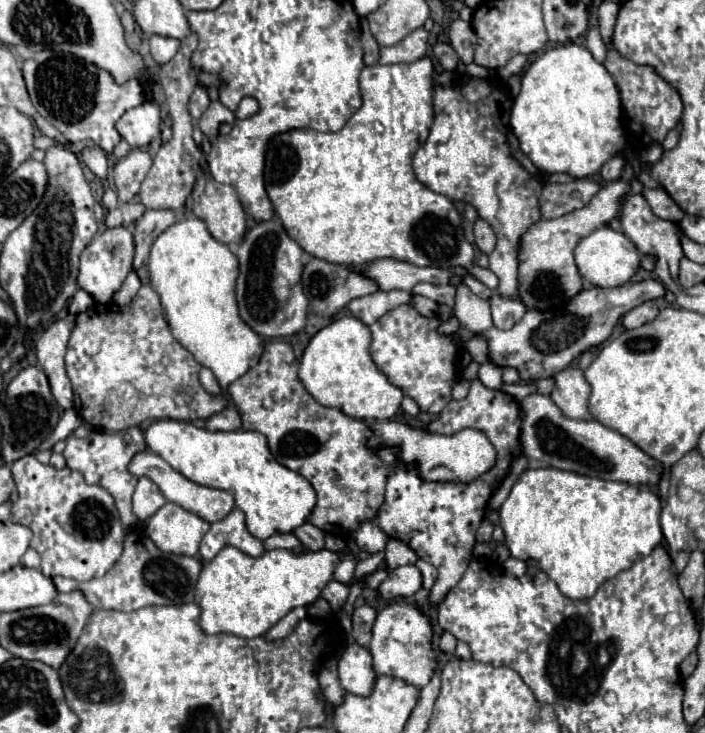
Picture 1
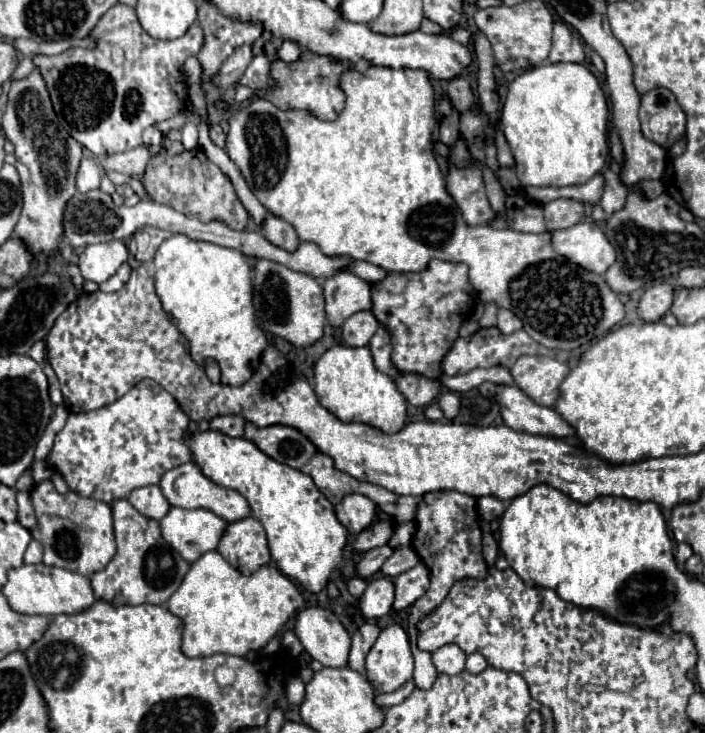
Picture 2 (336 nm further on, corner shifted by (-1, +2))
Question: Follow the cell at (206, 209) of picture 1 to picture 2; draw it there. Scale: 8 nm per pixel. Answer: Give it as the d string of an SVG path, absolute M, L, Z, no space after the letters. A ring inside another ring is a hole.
M199 148L175 156L167 152L155 154L147 164L143 184L153 202L167 204L187 218L197 218L201 222L219 220L231 226L231 230L245 230L249 222L249 214L239 202L231 180L213 162L209 162Z

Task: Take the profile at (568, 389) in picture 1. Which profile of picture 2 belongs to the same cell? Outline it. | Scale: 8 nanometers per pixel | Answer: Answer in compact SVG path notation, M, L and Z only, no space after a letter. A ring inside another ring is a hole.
M521 356L511 368L515 384L539 406L555 404L559 384L567 374L569 366L565 362L547 356Z

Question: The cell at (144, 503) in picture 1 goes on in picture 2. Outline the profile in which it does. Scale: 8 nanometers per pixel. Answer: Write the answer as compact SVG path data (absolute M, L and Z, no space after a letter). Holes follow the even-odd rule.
M143 486L143 488L135 488L129 496L129 502L147 518L153 520L161 520L171 504L165 500L165 496L161 494L159 486Z

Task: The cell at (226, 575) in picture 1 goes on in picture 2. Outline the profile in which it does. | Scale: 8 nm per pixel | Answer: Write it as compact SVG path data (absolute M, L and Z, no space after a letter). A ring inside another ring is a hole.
M207 552L197 562L191 564L185 574L179 590L169 598L167 610L181 618L183 622L183 644L181 652L189 658L197 656L213 656L213 654L229 654L229 656L245 656L251 650L263 648L273 636L281 632L281 628L295 616L297 610L303 608L303 596L293 580L281 574L273 566L261 566L255 574L243 576L239 570L231 568L231 564L219 552Z

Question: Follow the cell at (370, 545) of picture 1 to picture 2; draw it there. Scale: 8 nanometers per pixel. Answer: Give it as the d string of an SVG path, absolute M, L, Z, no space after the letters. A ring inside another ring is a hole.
M347 494L343 500L335 506L337 520L353 534L359 534L365 530L373 516L375 516L375 504L363 496L363 494Z

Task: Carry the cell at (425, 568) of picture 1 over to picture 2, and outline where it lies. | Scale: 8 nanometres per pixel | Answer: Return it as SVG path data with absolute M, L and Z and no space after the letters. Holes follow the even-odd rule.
M419 562L415 568L403 572L395 578L395 602L393 610L399 612L407 606L411 606L417 598L421 598L427 592L429 586L429 570Z

